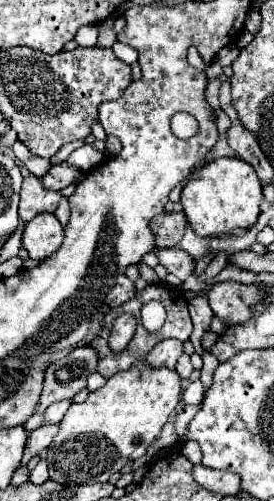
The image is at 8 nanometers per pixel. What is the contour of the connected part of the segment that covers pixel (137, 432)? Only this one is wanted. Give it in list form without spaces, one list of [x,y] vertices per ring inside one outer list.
[[[136,361],[136,365],[128,371],[112,375],[106,385],[88,395],[84,403],[72,403],[66,411],[64,419],[60,421],[60,429],[48,447],[46,461],[50,479],[64,485],[84,485],[84,483],[106,483],[110,475],[120,473],[120,469],[130,461],[142,457],[150,443],[160,435],[164,423],[168,421],[170,413],[176,409],[182,391],[182,381],[176,371],[170,369],[150,369],[146,361]]]

